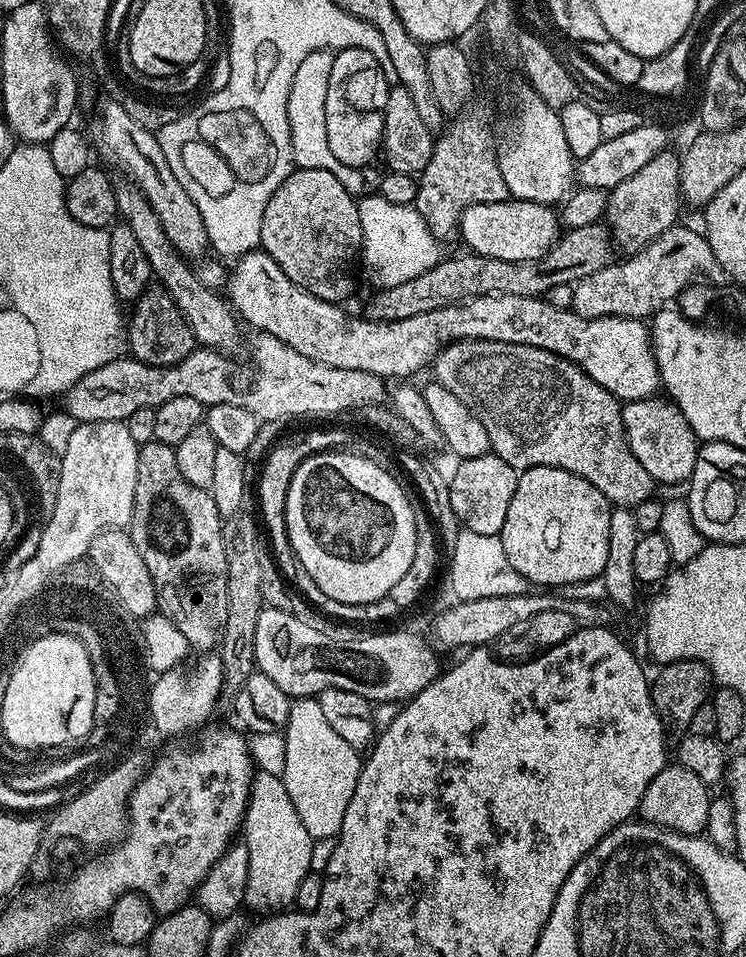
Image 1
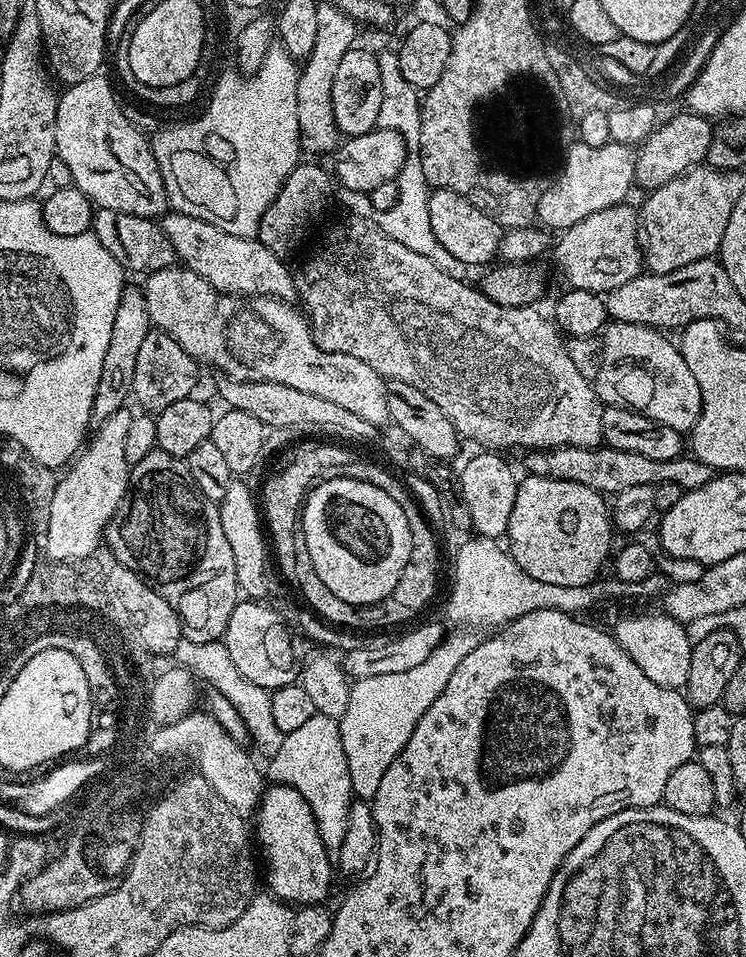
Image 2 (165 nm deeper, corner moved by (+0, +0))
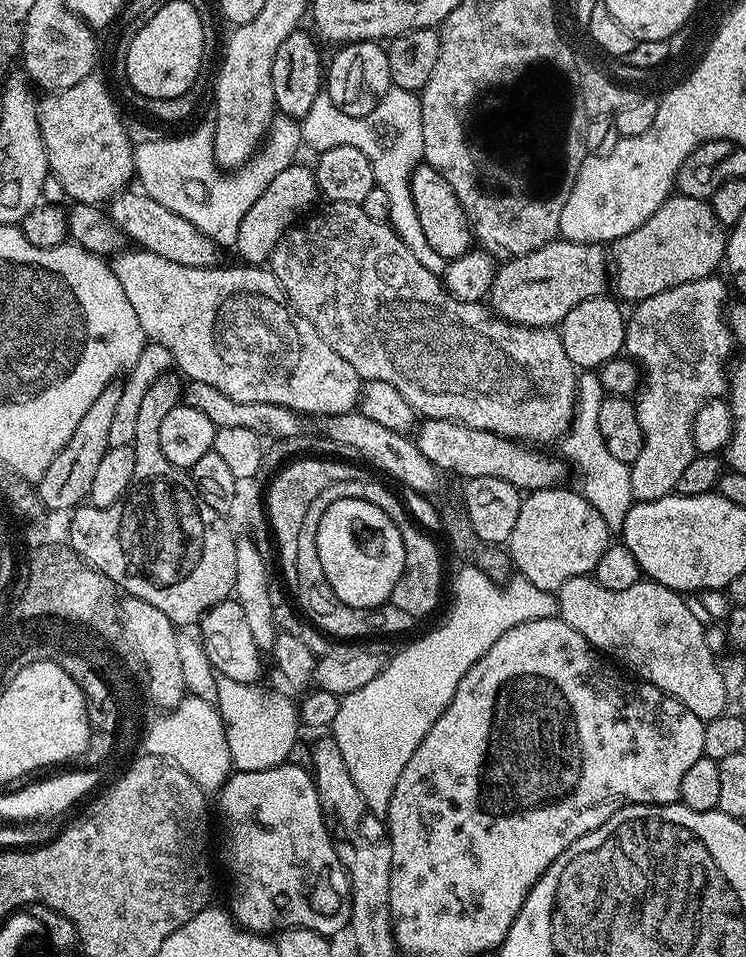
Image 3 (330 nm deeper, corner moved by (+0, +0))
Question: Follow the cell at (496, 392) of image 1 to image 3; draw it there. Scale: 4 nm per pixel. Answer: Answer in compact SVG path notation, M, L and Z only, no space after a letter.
M328 202L323 206L325 208L317 207L303 220L293 224L292 229L278 242L278 246L274 246L270 271L278 278L280 291L298 310L298 314L302 314L302 318L306 318L306 322L310 322L314 330L318 330L322 342L326 342L326 346L330 346L334 354L346 358L346 362L354 366L361 381L390 382L390 386L394 386L394 390L398 390L398 394L402 394L402 398L406 398L406 402L410 402L410 406L421 417L433 420L459 420L466 426L506 436L509 440L536 442L532 440L557 439L556 441L559 441L567 433L572 425L572 417L576 414L578 369L572 365L570 358L566 358L566 350L562 347L559 331L552 328L527 328L521 324L512 324L508 320L501 320L493 313L491 307L483 303L462 301L452 296L442 283L441 277L435 272L426 270L426 266L422 266L422 262L418 262L418 258L410 254L406 242L402 242L400 235L392 229L391 223L374 222L374 218L366 215L366 210L362 210L359 204Z

